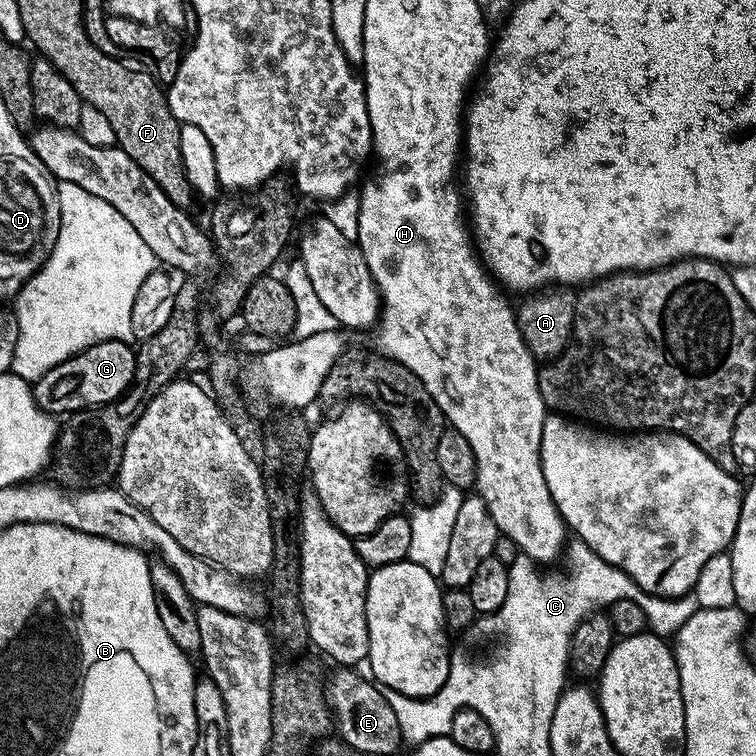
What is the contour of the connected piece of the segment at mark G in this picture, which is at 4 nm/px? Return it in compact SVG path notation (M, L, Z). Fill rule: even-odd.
M102 341L54 366L41 380L35 381L34 391L38 406L45 412L79 414L119 400L132 387L135 378L136 354L133 345L122 341Z

